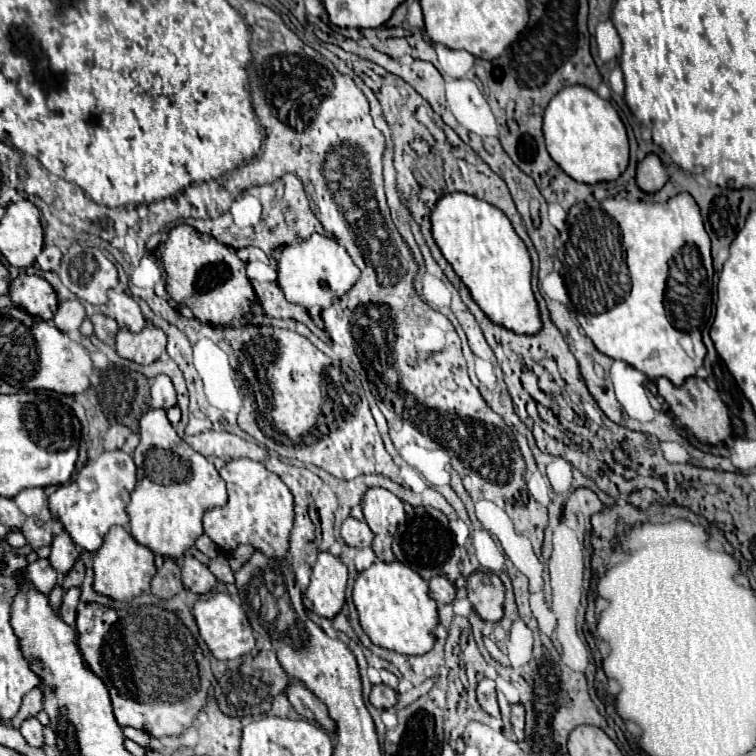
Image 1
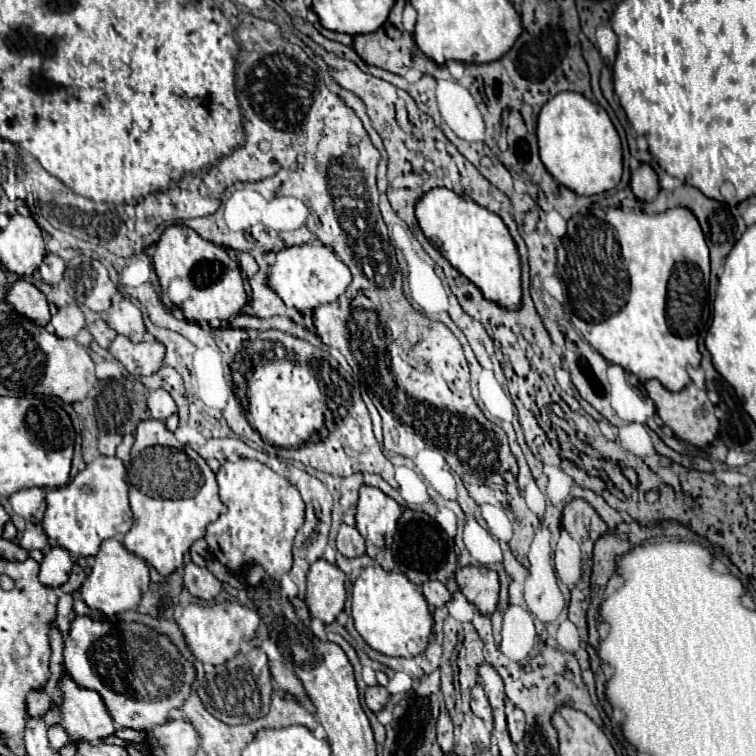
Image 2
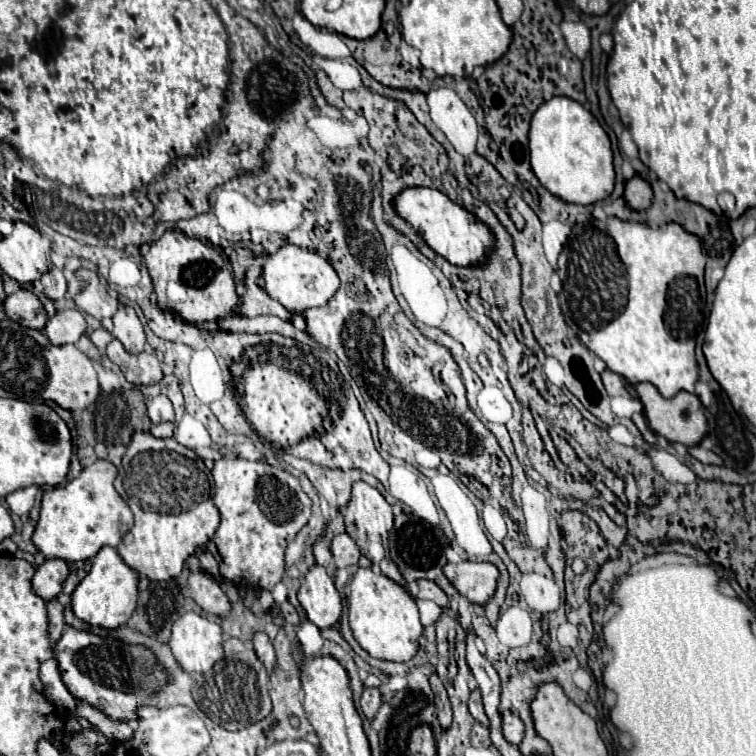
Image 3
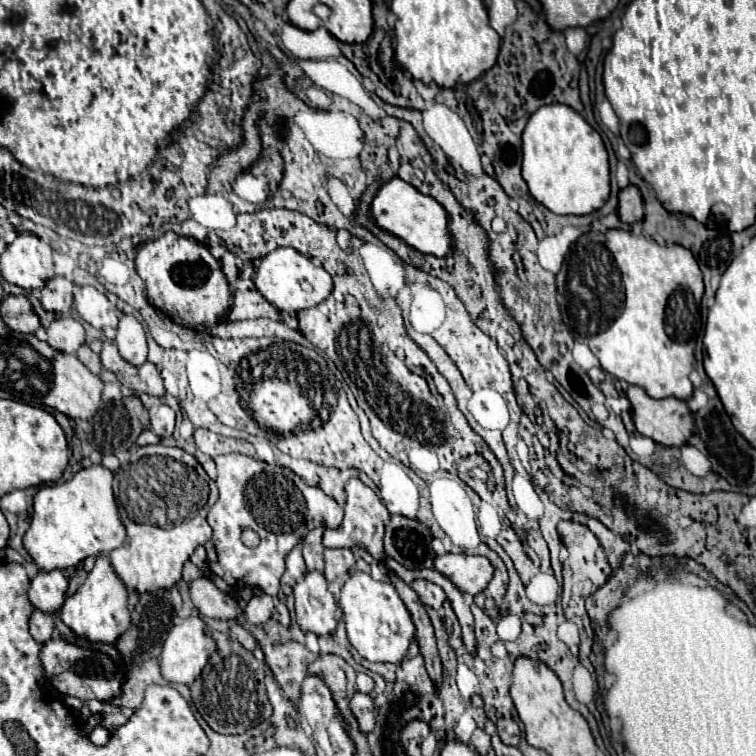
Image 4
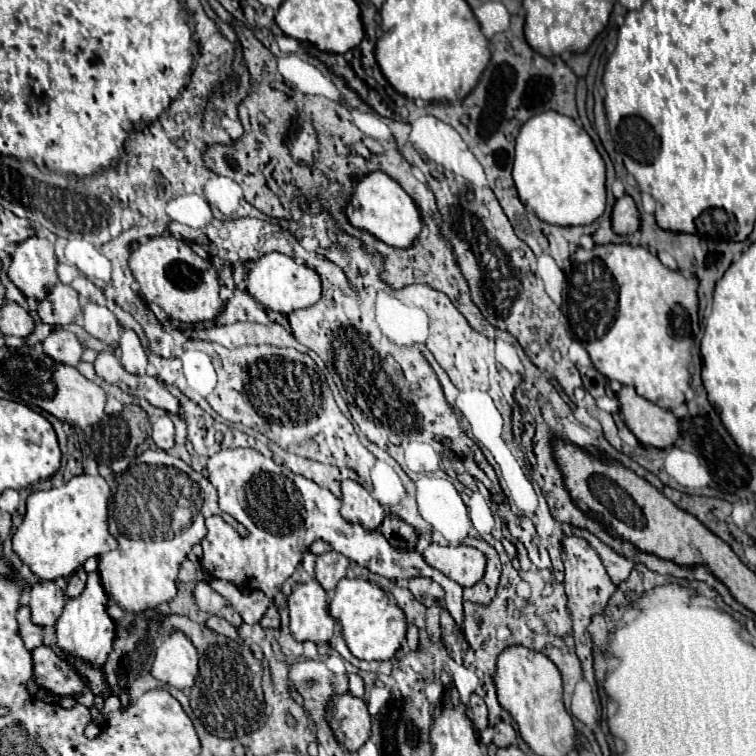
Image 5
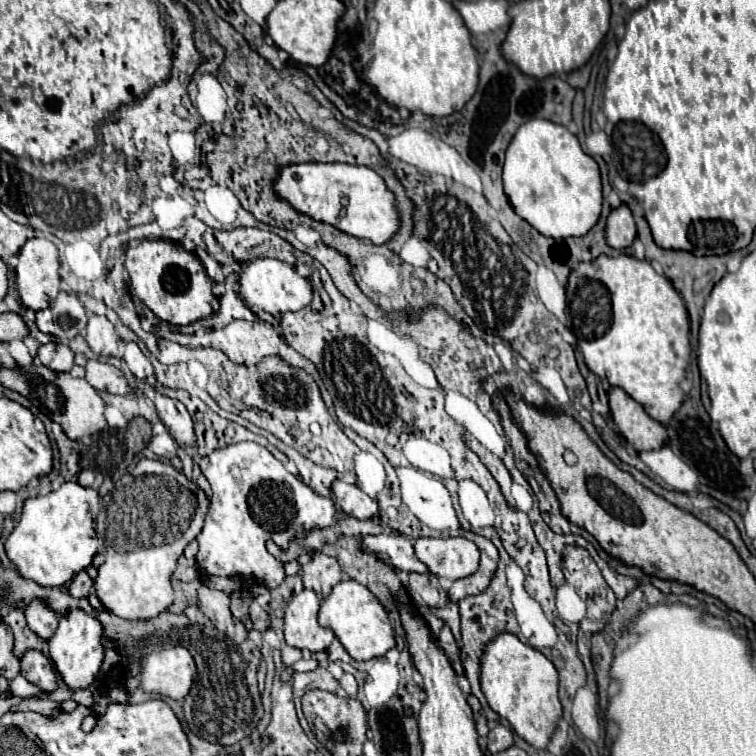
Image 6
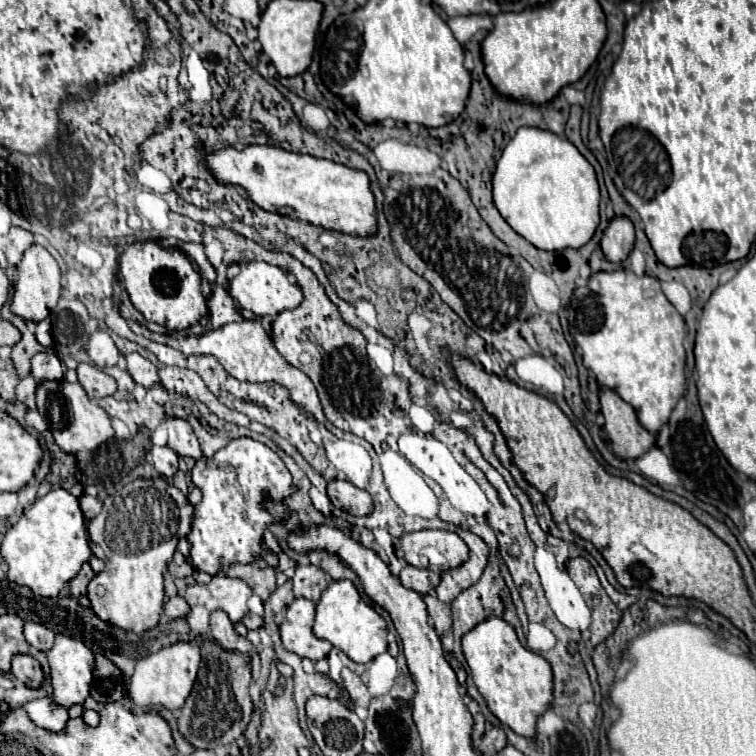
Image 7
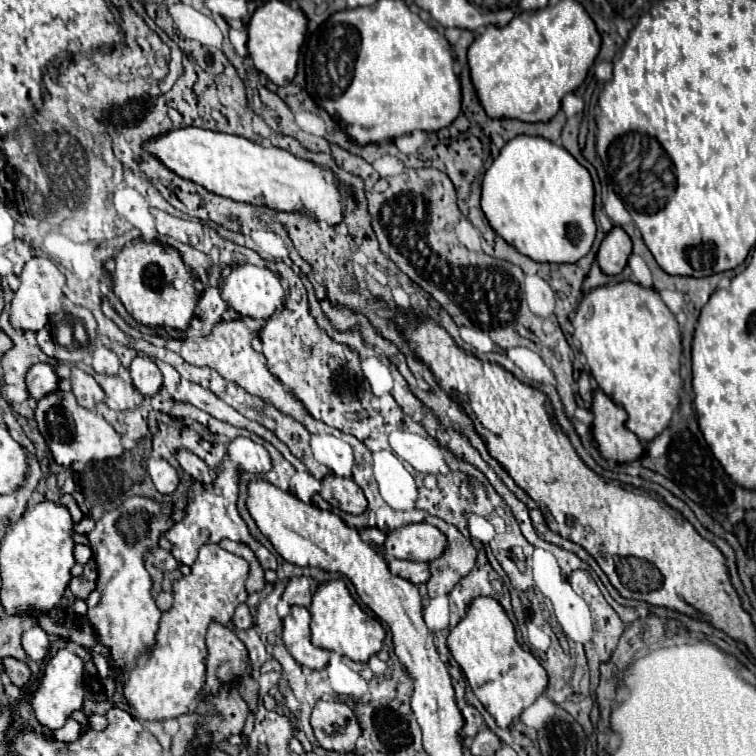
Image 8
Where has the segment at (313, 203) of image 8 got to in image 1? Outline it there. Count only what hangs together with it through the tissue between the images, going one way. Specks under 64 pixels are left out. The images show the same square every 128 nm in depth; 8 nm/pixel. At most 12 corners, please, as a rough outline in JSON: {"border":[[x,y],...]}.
{"border":[[444,194],[432,234],[474,302],[538,334],[532,260],[510,220]]}

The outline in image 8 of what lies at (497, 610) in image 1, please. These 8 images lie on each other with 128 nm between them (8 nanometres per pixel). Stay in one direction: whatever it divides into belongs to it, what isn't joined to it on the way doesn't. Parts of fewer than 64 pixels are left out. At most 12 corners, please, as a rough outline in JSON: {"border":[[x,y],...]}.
{"border":[[422,522],[388,532],[392,558],[432,562],[448,548],[436,526]]}

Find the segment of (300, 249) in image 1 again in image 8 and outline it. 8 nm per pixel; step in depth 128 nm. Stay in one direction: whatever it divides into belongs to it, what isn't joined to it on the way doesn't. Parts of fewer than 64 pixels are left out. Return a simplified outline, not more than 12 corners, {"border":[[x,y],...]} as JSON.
{"border":[[236,266],[220,288],[242,316],[268,320],[282,308],[280,276]]}

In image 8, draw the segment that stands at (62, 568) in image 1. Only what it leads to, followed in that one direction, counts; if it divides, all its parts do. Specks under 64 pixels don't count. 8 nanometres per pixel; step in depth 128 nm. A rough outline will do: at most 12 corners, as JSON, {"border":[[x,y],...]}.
{"border":[[28,626],[22,648],[40,662],[48,654],[50,640],[40,626]]}

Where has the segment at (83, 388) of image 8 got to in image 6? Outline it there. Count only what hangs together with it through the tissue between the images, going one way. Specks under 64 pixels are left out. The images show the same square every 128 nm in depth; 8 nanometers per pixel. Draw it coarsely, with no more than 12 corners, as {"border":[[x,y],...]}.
{"border":[[88,360],[86,380],[96,390],[128,394],[126,376],[116,366]]}

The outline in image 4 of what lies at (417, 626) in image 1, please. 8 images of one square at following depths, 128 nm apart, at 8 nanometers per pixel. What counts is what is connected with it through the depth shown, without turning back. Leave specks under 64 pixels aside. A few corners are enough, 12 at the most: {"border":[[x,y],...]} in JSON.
{"border":[[356,572],[340,592],[348,640],[402,662],[416,626],[392,582]]}

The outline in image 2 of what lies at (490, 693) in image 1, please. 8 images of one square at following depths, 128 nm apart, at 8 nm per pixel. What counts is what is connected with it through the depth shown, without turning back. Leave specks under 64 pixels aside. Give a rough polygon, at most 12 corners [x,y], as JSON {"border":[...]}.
{"border":[[482,684],[472,688],[472,712],[492,726],[494,716]]}

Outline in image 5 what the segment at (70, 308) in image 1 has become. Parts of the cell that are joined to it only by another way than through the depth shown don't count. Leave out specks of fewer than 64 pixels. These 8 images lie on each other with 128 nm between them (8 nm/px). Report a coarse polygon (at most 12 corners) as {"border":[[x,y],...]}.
{"border":[[56,328],[42,342],[56,362],[76,366],[84,352],[76,334]]}

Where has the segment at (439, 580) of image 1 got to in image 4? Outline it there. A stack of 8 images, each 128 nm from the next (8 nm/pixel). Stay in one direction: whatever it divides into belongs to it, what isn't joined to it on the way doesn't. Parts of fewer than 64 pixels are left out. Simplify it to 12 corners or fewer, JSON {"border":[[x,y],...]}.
{"border":[[414,580],[410,586],[420,600],[434,610],[442,608],[446,594],[428,580]]}

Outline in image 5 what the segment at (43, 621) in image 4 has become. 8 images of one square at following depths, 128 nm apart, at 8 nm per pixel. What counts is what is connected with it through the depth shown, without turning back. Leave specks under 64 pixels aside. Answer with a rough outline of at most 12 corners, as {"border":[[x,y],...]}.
{"border":[[30,589],[22,593],[18,624],[28,650],[44,640],[44,628],[30,620]]}

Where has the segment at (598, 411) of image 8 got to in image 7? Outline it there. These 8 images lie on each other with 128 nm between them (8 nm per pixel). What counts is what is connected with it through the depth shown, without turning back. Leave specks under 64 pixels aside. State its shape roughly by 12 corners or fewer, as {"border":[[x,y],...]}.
{"border":[[602,390],[604,430],[616,456],[640,458],[656,436],[614,390]]}

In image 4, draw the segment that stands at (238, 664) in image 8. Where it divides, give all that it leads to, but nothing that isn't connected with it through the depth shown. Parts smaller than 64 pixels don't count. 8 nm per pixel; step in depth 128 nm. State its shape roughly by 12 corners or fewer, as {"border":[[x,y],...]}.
{"border":[[208,578],[192,580],[202,616],[236,620],[236,600]]}

